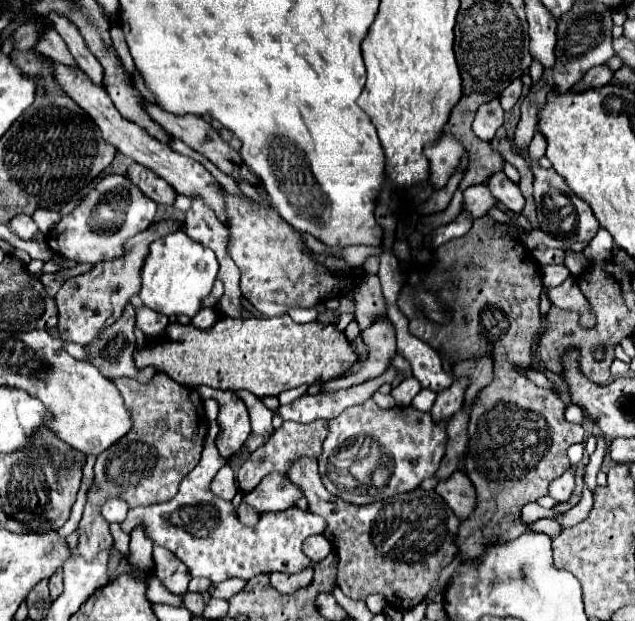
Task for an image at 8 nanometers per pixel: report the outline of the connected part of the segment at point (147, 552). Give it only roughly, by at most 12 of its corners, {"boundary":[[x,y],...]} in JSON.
{"boundary":[[141,528],[131,532],[131,564],[153,568],[153,542]]}

